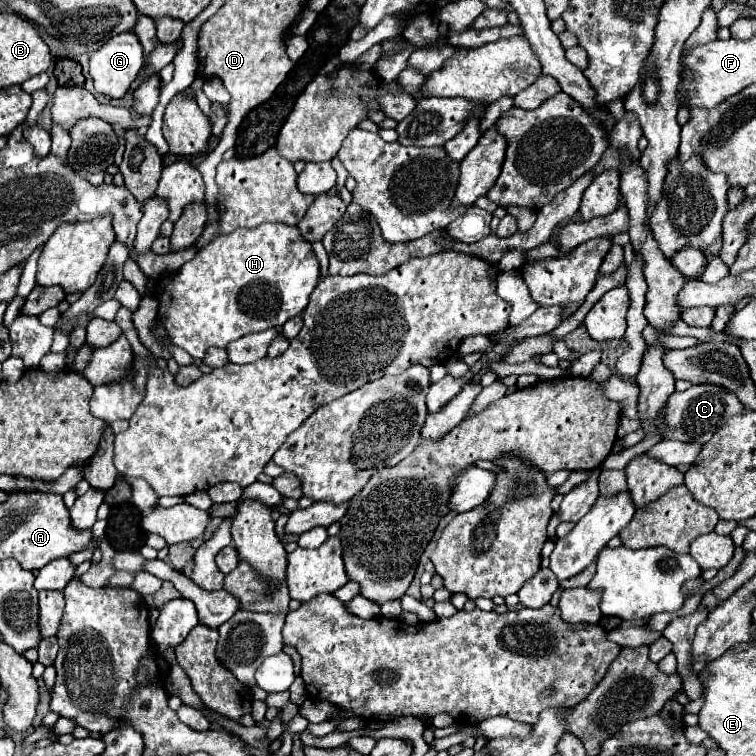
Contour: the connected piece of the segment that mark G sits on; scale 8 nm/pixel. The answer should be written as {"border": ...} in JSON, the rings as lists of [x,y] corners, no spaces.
{"border":[[[134,33],[112,37],[90,57],[90,75],[94,89],[112,99],[122,99],[144,65],[142,45]]]}

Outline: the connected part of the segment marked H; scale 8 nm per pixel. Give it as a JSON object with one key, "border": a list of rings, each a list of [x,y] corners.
{"border":[[[262,223],[254,229],[236,229],[228,235],[216,237],[210,245],[196,253],[192,261],[158,283],[158,323],[168,331],[174,345],[186,349],[192,357],[202,359],[208,347],[226,347],[226,343],[240,339],[246,333],[264,331],[270,327],[282,327],[288,319],[300,315],[318,283],[318,259],[312,245],[304,241],[296,227],[284,223]]]}

